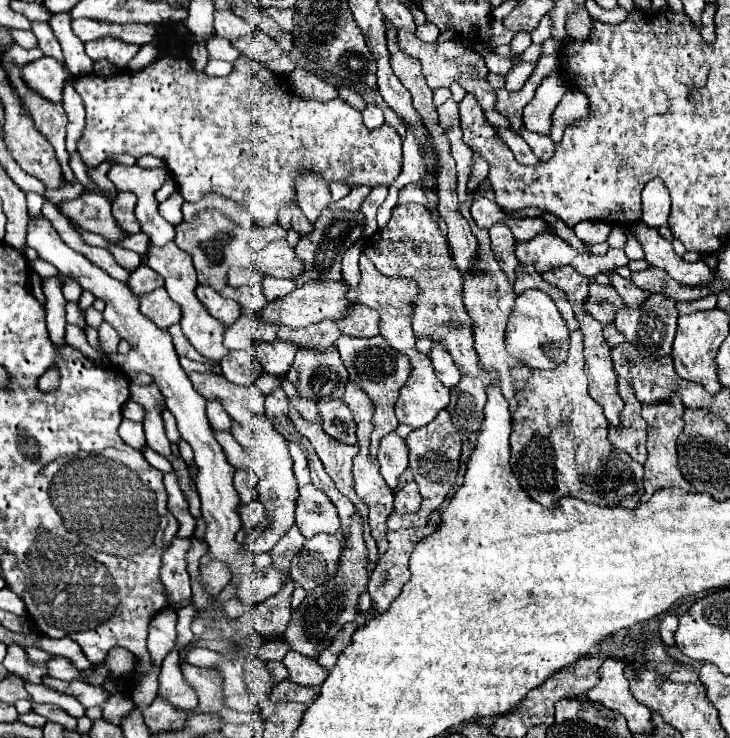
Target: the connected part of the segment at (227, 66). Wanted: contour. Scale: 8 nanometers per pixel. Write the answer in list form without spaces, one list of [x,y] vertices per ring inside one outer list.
[[[210,59],[208,65],[204,67],[204,71],[212,77],[226,77],[232,71],[232,63],[226,61],[218,61],[218,59]]]

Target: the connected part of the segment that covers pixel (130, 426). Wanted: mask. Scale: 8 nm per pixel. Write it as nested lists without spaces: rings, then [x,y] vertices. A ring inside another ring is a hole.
[[[122,419],[120,423],[120,437],[124,443],[128,443],[134,449],[142,449],[146,445],[142,423],[134,423],[130,419]]]

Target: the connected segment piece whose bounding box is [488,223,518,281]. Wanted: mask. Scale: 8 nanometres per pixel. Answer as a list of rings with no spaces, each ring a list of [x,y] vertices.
[[[498,223],[490,227],[490,239],[492,239],[492,253],[494,259],[498,261],[500,269],[508,275],[510,281],[514,281],[514,269],[518,267],[518,259],[514,255],[514,245],[516,239],[510,233],[510,229],[506,227],[506,223]]]

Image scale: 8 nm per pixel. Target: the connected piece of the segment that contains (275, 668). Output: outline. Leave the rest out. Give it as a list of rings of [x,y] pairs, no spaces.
[[[268,661],[268,663],[266,663],[266,669],[270,671],[274,683],[280,683],[282,679],[288,677],[288,671],[286,671],[286,667],[284,667],[282,661]]]

